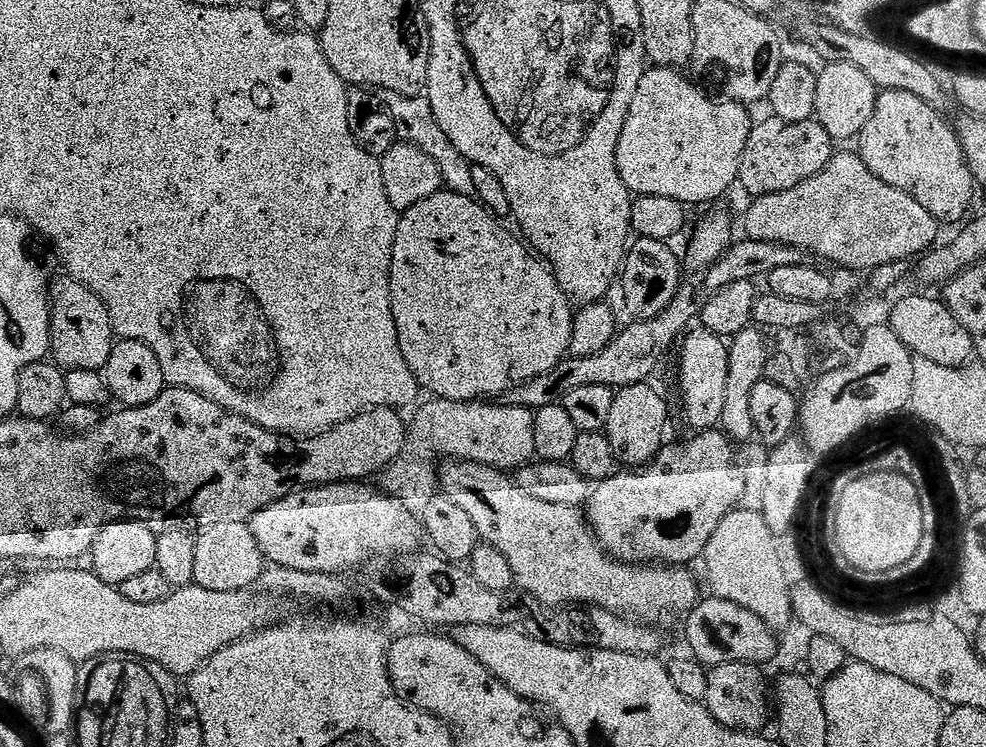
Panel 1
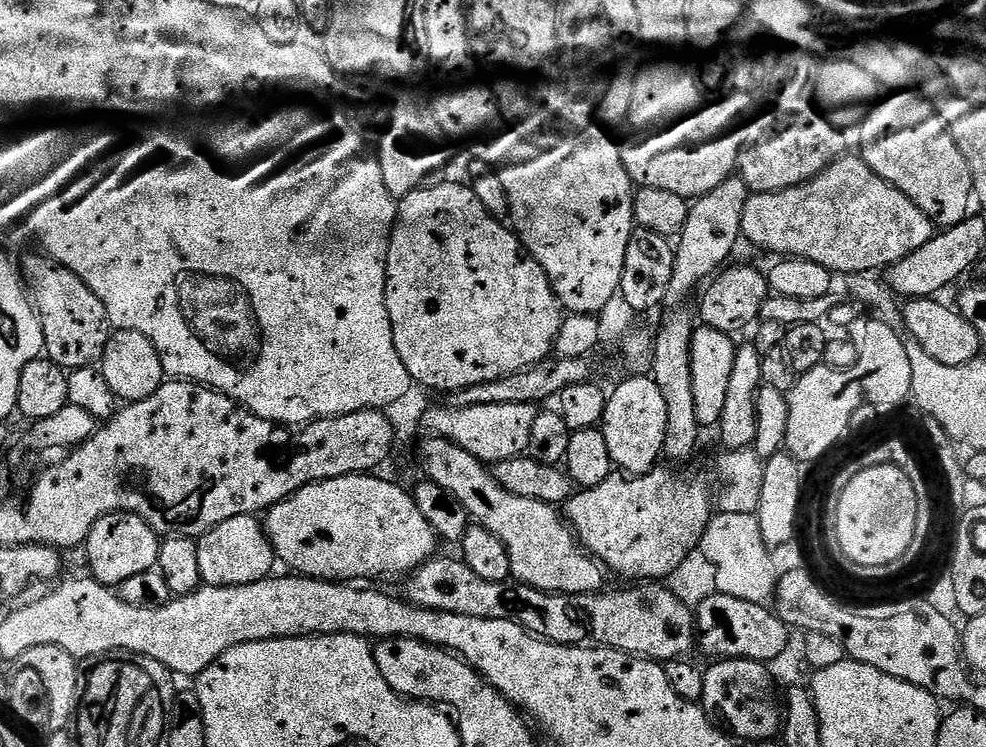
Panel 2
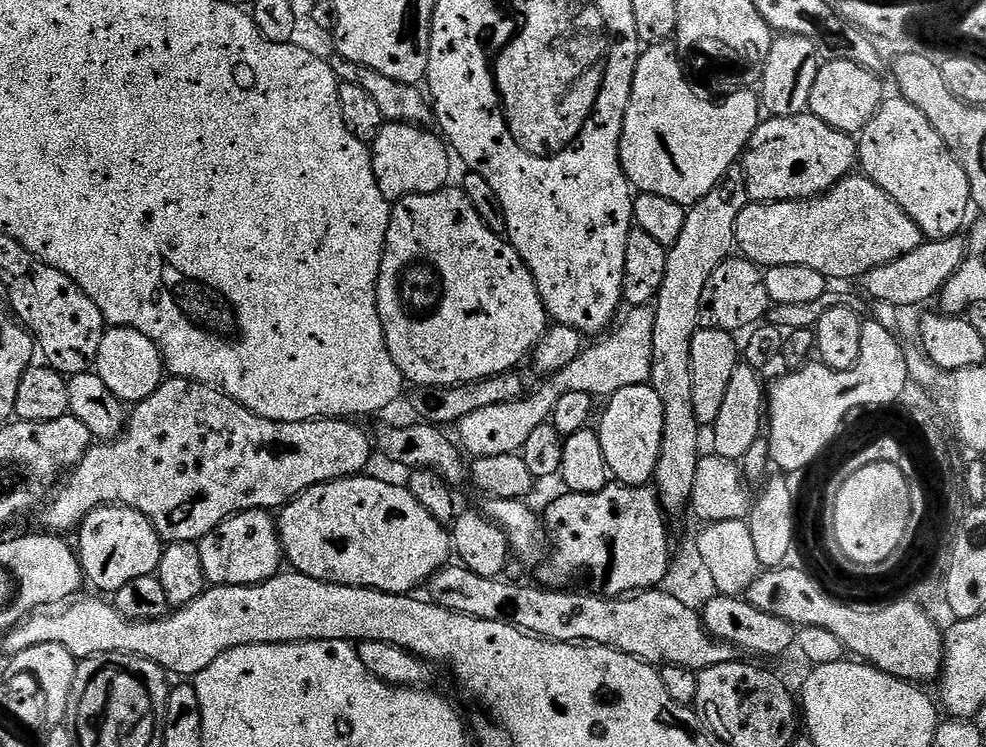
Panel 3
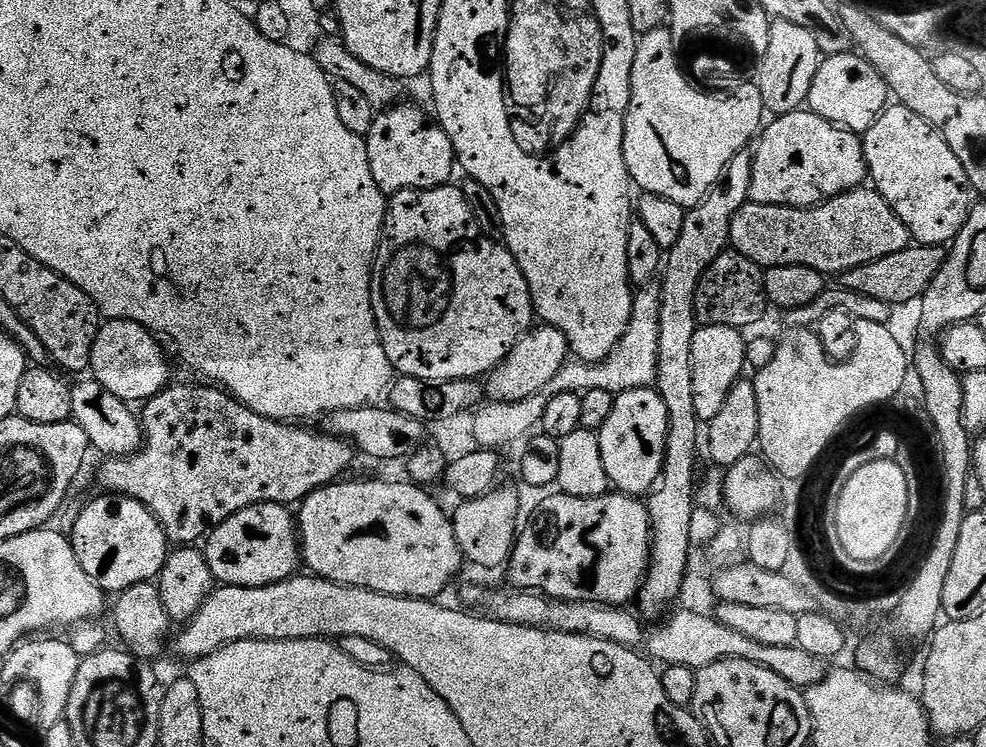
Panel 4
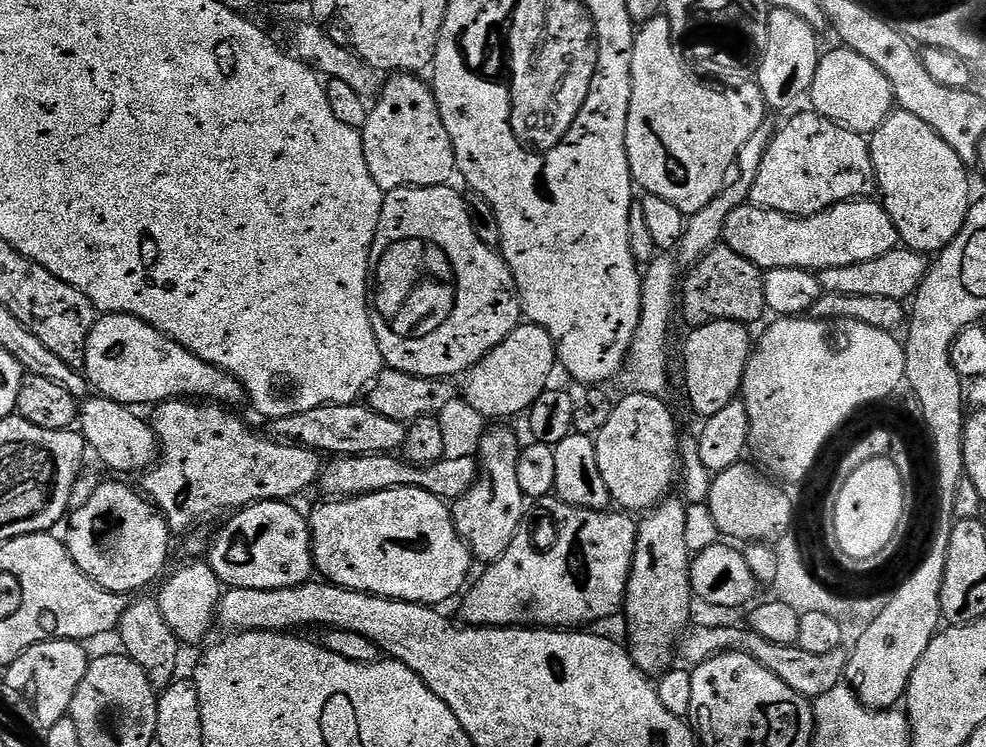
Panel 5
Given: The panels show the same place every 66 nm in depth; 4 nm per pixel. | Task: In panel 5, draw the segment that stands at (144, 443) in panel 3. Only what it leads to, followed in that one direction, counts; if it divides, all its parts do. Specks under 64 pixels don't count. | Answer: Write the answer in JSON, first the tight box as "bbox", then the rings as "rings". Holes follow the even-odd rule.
{"bbox":[142,398,322,533],"rings":[[[177,398],[155,405],[153,412],[150,423],[156,431],[158,459],[143,473],[142,492],[163,514],[169,533],[191,533],[199,520],[227,508],[239,510],[262,500],[291,501],[319,481],[322,460],[317,453],[255,432],[225,405]]]}

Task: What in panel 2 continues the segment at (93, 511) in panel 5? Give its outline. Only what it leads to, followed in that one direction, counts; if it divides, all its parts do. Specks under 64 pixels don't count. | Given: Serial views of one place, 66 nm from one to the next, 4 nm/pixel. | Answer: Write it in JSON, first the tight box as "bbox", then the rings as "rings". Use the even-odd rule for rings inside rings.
{"bbox":[86,512,161,586],"rings":[[[115,512],[102,518],[90,530],[86,541],[88,548],[88,568],[91,579],[100,584],[119,586],[126,578],[134,578],[134,574],[142,574],[142,570],[150,570],[160,563],[161,537],[142,518],[129,512]]]}

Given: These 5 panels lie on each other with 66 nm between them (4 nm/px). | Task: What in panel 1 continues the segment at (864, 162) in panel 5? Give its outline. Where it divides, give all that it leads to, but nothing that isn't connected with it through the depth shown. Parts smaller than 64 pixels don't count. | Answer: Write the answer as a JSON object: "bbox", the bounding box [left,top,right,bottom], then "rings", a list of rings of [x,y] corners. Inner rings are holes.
{"bbox":[739,119,834,198],"rings":[[[767,119],[753,127],[740,163],[739,187],[744,187],[752,198],[778,194],[814,178],[814,174],[821,172],[834,155],[832,136],[828,133],[831,131],[819,119],[806,122]]]}

